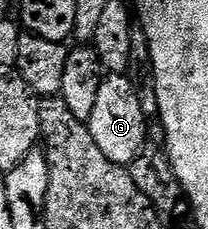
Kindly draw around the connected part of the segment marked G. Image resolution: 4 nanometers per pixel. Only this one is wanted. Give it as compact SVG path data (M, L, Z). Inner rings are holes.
M111 73L102 76L99 83L99 96L95 99L95 108L91 110L91 119L87 123L91 139L99 146L99 151L116 165L129 166L146 148L145 136L149 129L147 118L141 106L141 94L138 86L128 76Z

